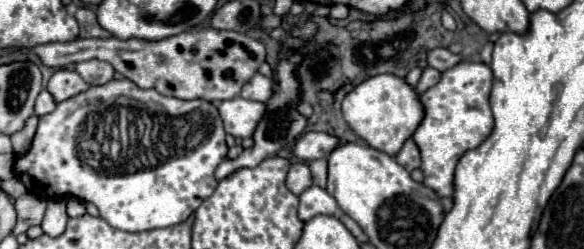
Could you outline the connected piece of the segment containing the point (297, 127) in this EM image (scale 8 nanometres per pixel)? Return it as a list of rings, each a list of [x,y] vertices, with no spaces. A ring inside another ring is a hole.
[[[286,52],[280,60],[280,66],[278,66],[278,80],[276,80],[276,88],[274,88],[274,96],[268,100],[266,104],[266,114],[262,118],[262,122],[258,124],[256,132],[254,132],[254,146],[244,150],[236,160],[224,160],[218,168],[216,168],[216,180],[224,180],[228,176],[232,176],[234,172],[242,170],[242,168],[254,168],[258,166],[264,158],[268,156],[280,156],[280,154],[286,154],[294,140],[304,132],[306,128],[306,118],[302,114],[298,114],[294,110],[294,106],[300,102],[300,96],[298,96],[298,78],[294,74],[294,70],[298,68],[302,56],[296,52]]]

